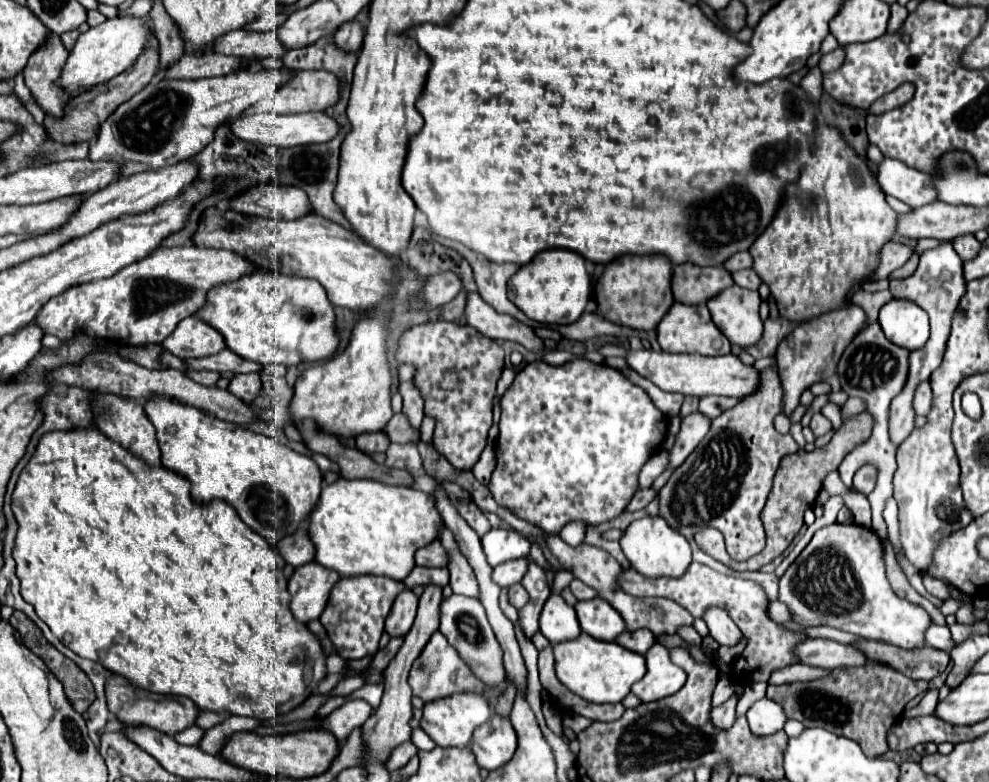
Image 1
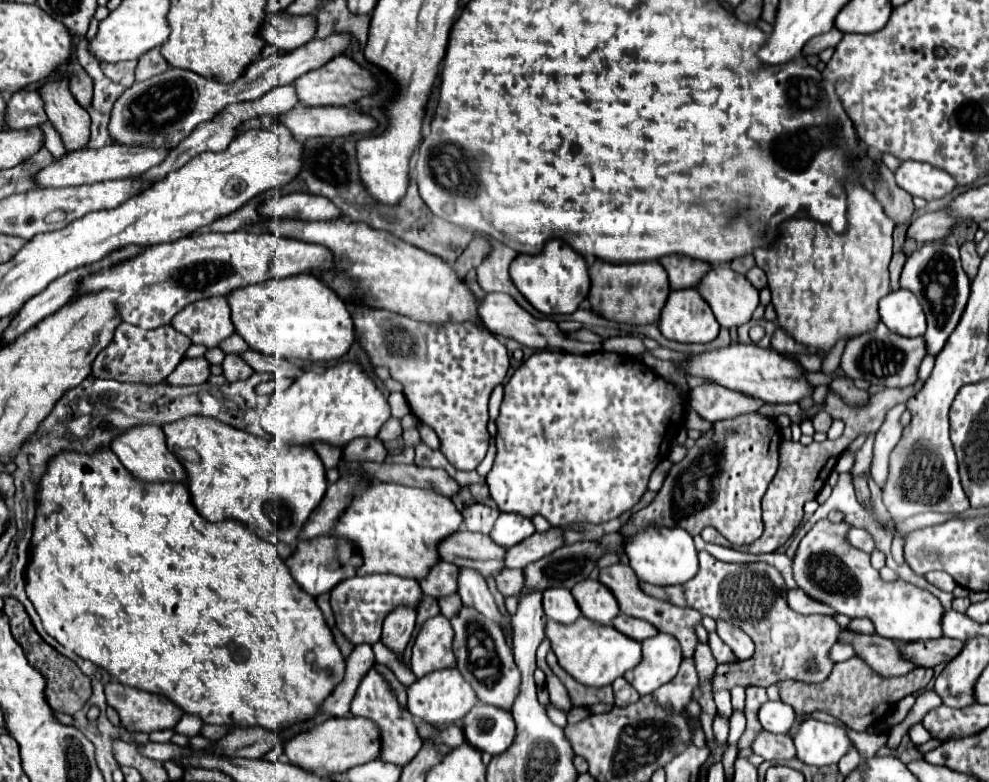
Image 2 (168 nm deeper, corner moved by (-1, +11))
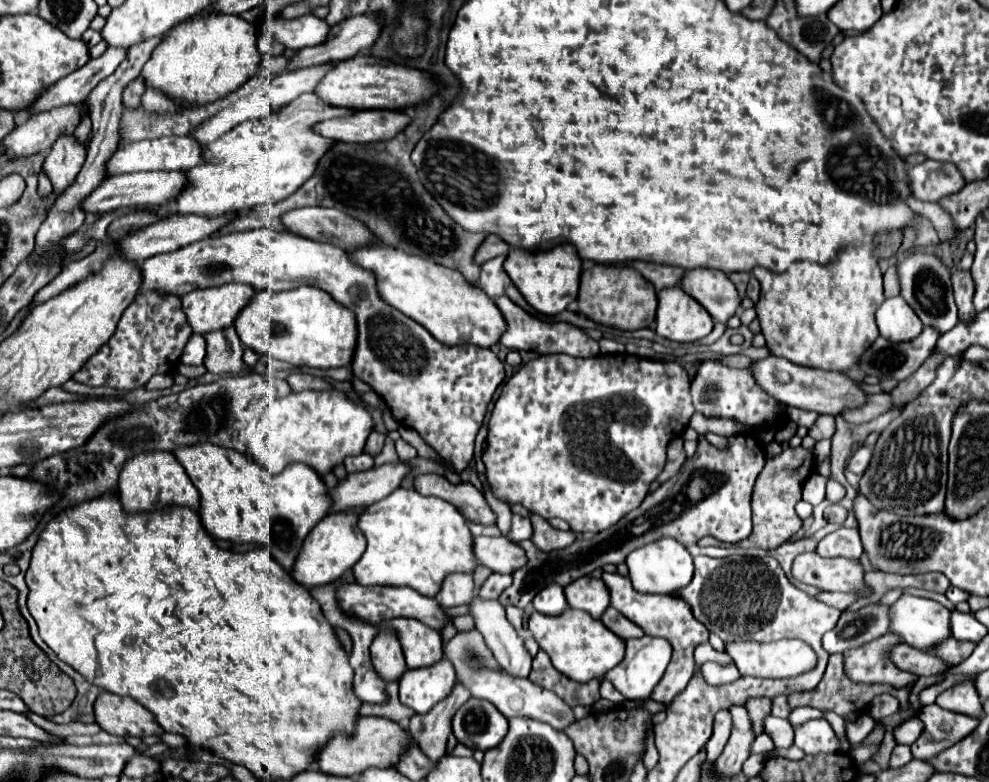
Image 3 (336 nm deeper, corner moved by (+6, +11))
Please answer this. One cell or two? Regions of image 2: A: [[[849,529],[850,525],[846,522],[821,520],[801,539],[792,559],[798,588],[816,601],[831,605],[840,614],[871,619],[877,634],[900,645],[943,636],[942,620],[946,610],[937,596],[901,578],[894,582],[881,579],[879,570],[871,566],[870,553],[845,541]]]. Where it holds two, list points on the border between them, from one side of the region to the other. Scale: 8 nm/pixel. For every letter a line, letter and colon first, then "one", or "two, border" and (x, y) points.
A: one

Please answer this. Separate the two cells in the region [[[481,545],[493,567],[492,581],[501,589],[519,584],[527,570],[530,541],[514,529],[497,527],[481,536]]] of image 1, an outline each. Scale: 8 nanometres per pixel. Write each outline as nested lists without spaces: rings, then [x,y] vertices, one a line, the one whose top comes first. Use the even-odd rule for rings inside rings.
[[[507,527],[491,528],[481,536],[481,545],[488,564],[492,567],[527,558],[530,552],[530,541],[516,530]]]
[[[527,558],[508,560],[506,563],[493,567],[492,581],[500,586],[501,589],[512,586],[513,584],[519,584],[526,570]]]

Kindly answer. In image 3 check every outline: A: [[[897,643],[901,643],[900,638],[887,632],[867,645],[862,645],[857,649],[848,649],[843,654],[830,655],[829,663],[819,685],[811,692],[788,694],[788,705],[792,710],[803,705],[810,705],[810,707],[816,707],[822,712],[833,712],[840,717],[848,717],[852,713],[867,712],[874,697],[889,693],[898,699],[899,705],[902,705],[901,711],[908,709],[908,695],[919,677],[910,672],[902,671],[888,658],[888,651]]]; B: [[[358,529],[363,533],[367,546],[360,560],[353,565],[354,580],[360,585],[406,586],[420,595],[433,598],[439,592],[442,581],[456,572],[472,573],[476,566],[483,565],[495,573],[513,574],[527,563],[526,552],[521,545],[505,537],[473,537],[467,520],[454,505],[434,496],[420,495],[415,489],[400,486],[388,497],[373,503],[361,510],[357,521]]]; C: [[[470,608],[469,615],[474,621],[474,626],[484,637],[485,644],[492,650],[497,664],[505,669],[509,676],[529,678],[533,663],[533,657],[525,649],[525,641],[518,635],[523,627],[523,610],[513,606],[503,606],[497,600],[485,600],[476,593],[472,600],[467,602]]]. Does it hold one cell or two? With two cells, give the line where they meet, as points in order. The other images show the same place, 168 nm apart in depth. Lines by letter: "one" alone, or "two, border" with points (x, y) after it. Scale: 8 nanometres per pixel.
A: two, border (843, 654), (844, 671), (853, 680), (865, 683), (887, 683), (893, 686), (912, 684)
B: two, border (473, 537), (471, 550), (475, 566)
C: two, border (505, 606), (504, 611), (507, 620), (517, 632)

